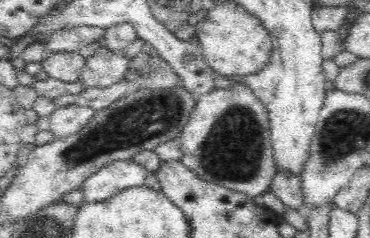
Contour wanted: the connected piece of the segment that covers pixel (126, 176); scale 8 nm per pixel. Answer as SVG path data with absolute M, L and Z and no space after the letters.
M132 159L114 161L94 172L82 184L82 204L102 202L116 196L116 192L144 186L151 172Z

